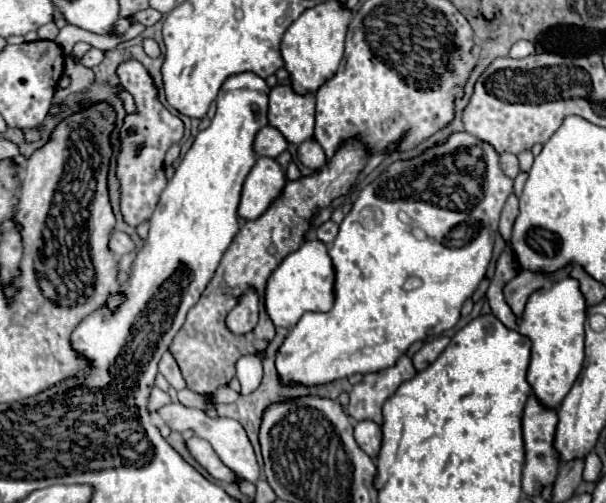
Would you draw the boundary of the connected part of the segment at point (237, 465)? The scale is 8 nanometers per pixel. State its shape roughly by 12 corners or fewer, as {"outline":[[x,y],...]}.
{"outline":[[181,403],[157,413],[173,431],[207,439],[239,479],[259,479],[245,429]]}

